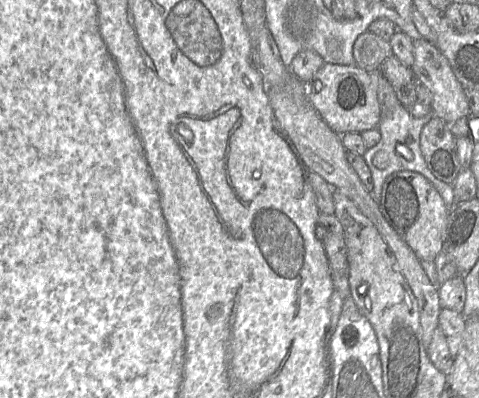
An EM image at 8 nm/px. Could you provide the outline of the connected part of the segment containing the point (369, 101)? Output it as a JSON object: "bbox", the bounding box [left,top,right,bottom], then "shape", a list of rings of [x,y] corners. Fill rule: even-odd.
{"bbox":[307,63,381,135],"shape":[[[324,63],[307,84],[308,100],[332,131],[338,135],[374,129],[381,120],[377,86],[371,73],[357,65]]]}

